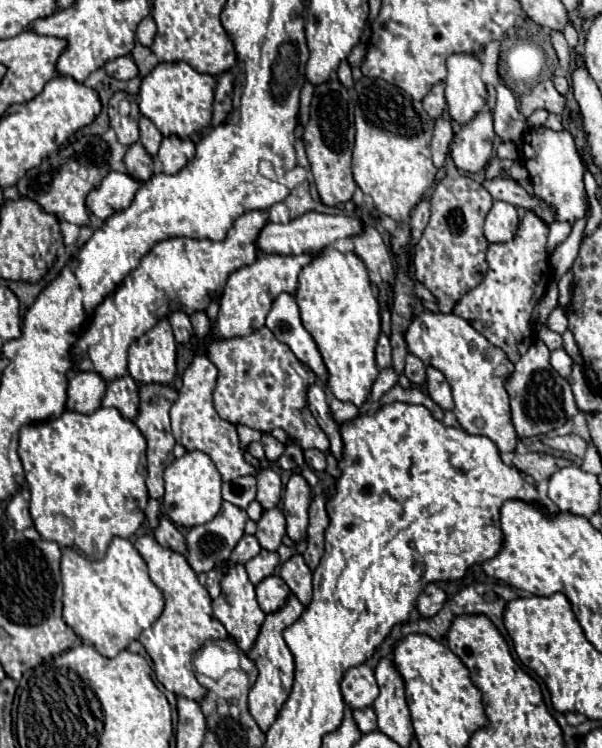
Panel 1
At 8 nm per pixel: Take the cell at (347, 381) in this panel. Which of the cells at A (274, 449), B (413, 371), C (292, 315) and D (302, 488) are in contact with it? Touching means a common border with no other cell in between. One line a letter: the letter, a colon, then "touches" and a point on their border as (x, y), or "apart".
A: apart
B: apart
C: touches (312, 338)
D: apart

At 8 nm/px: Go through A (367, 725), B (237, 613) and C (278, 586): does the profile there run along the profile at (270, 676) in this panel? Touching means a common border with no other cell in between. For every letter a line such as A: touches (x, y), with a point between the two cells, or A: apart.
A: apart
B: touches (258, 633)
C: touches (280, 607)

